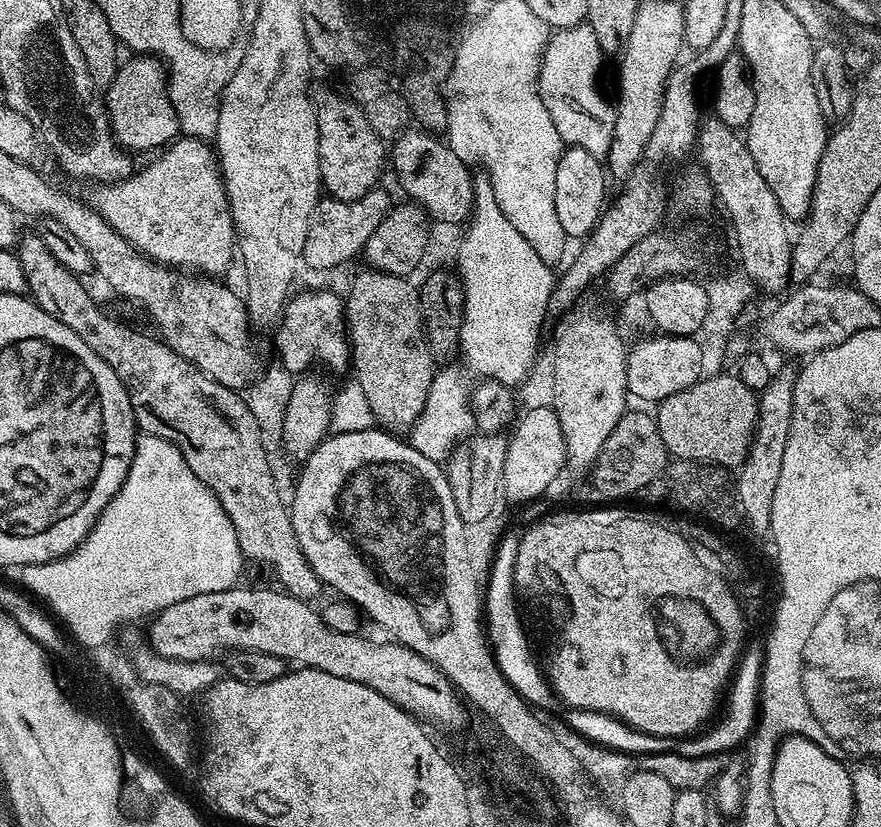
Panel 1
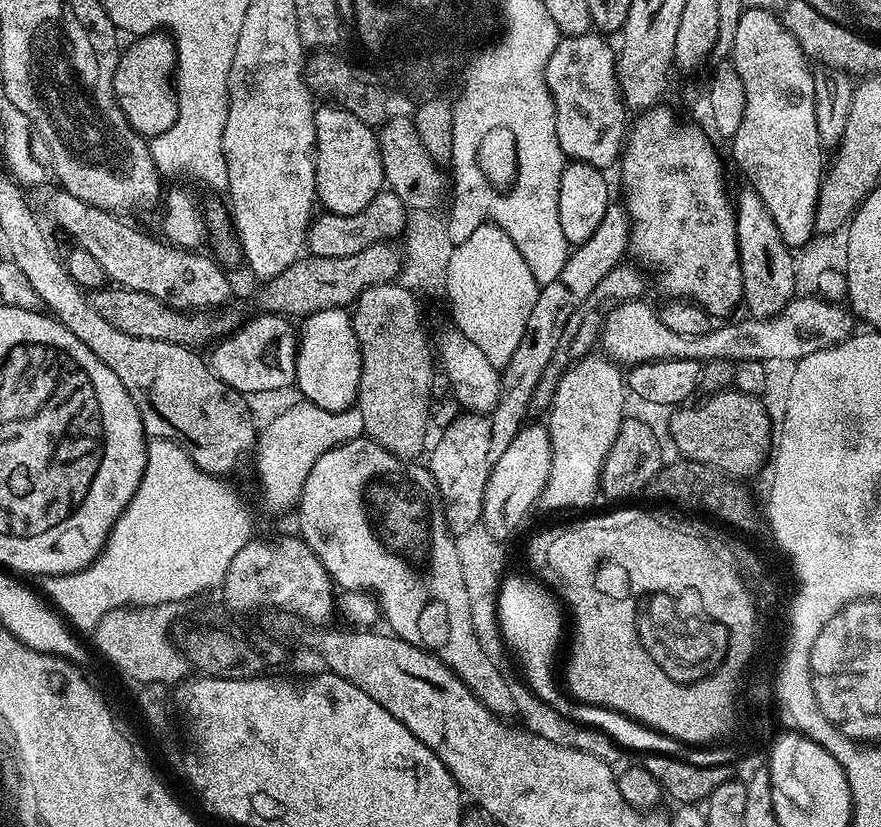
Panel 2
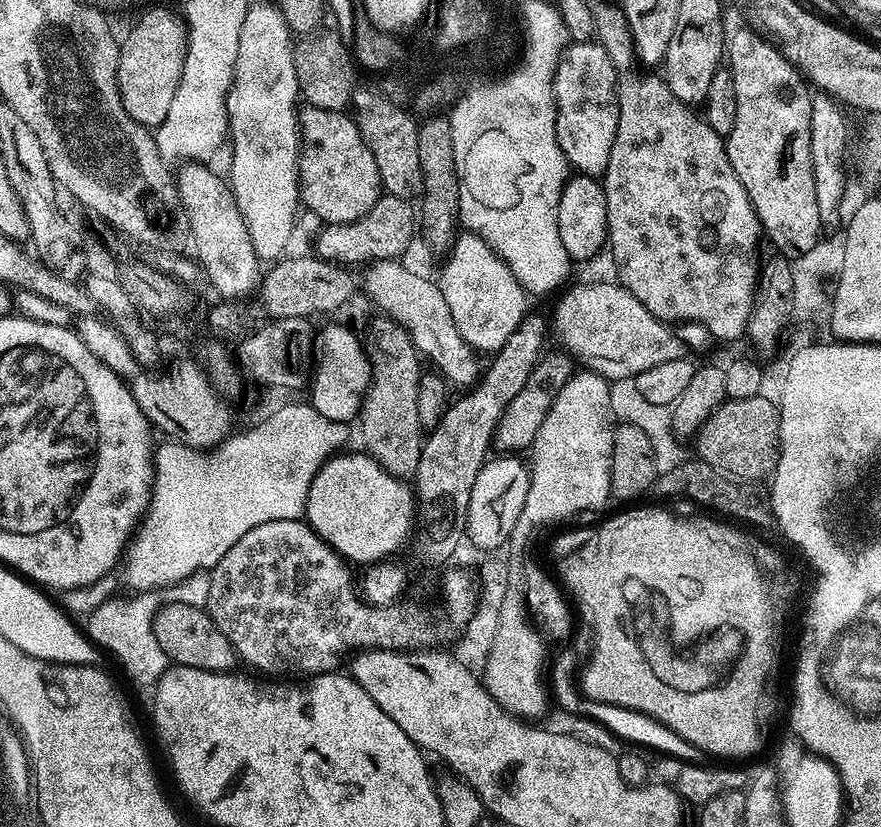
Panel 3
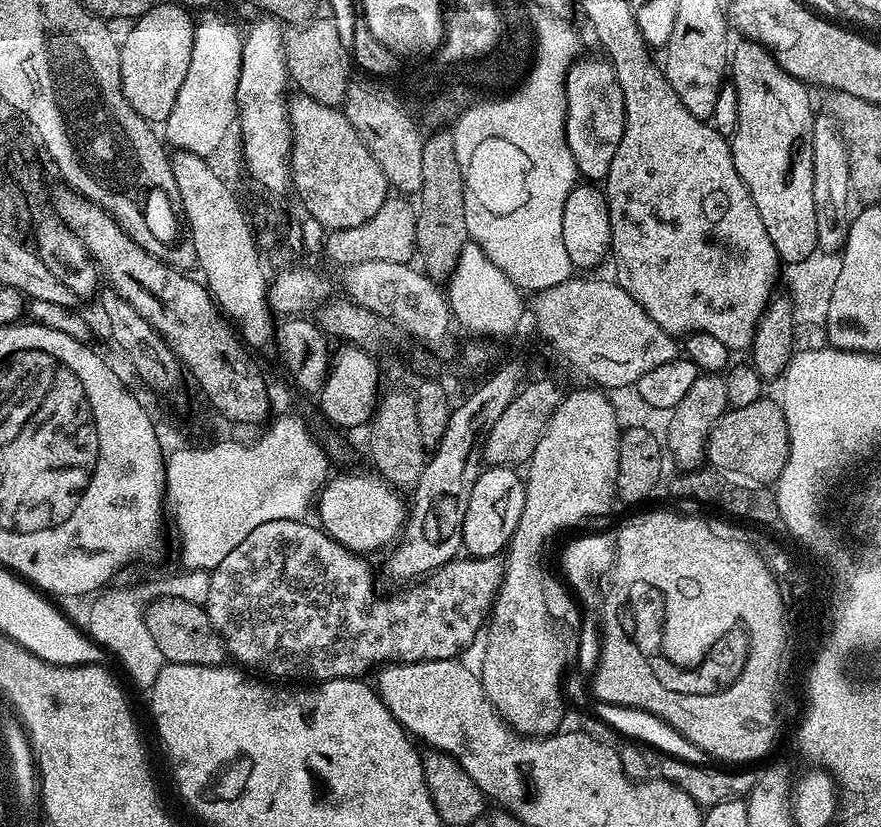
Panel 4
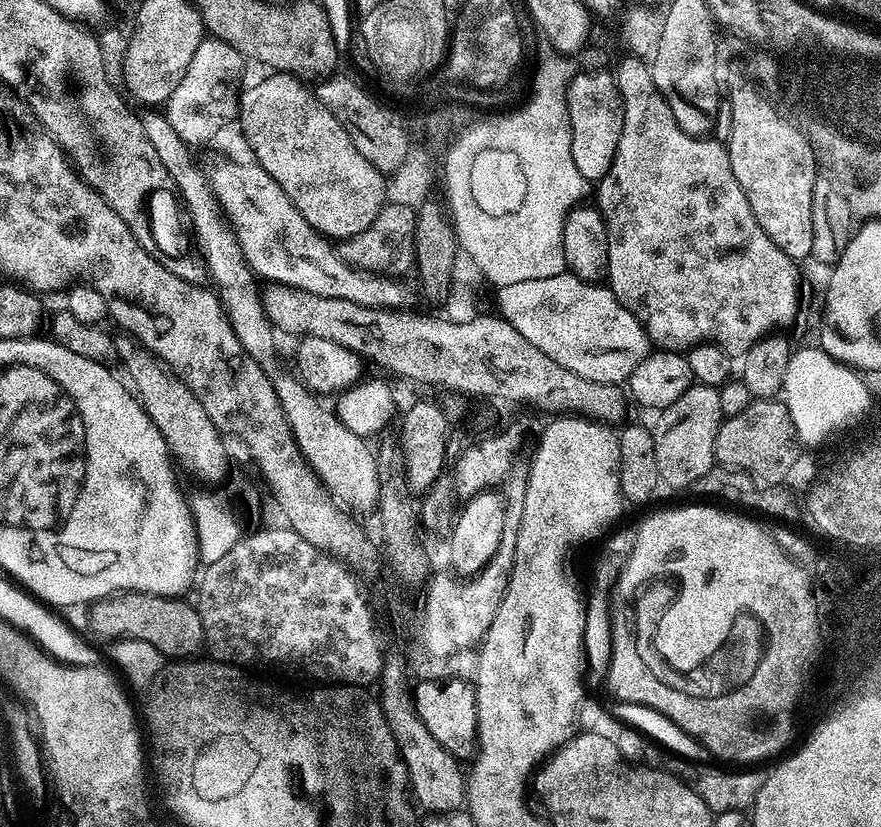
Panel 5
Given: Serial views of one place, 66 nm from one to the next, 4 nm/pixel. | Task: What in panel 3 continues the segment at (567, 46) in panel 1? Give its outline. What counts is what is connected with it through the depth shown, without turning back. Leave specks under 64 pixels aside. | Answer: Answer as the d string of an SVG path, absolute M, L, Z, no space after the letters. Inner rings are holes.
M592 40L569 43L560 55L552 92L556 96L556 137L562 154L577 173L603 177L618 134L616 71L610 54Z

